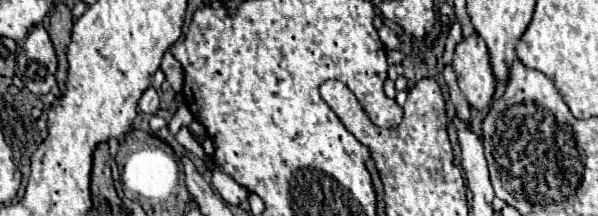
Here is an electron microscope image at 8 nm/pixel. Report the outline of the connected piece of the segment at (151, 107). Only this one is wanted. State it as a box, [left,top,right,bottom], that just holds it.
[138,87,158,115]

